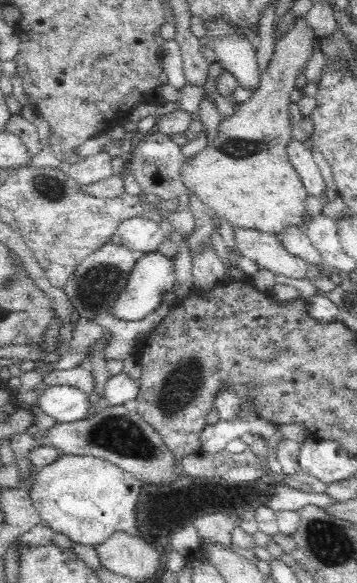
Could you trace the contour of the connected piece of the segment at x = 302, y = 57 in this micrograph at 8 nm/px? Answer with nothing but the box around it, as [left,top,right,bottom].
[180,16,317,234]

